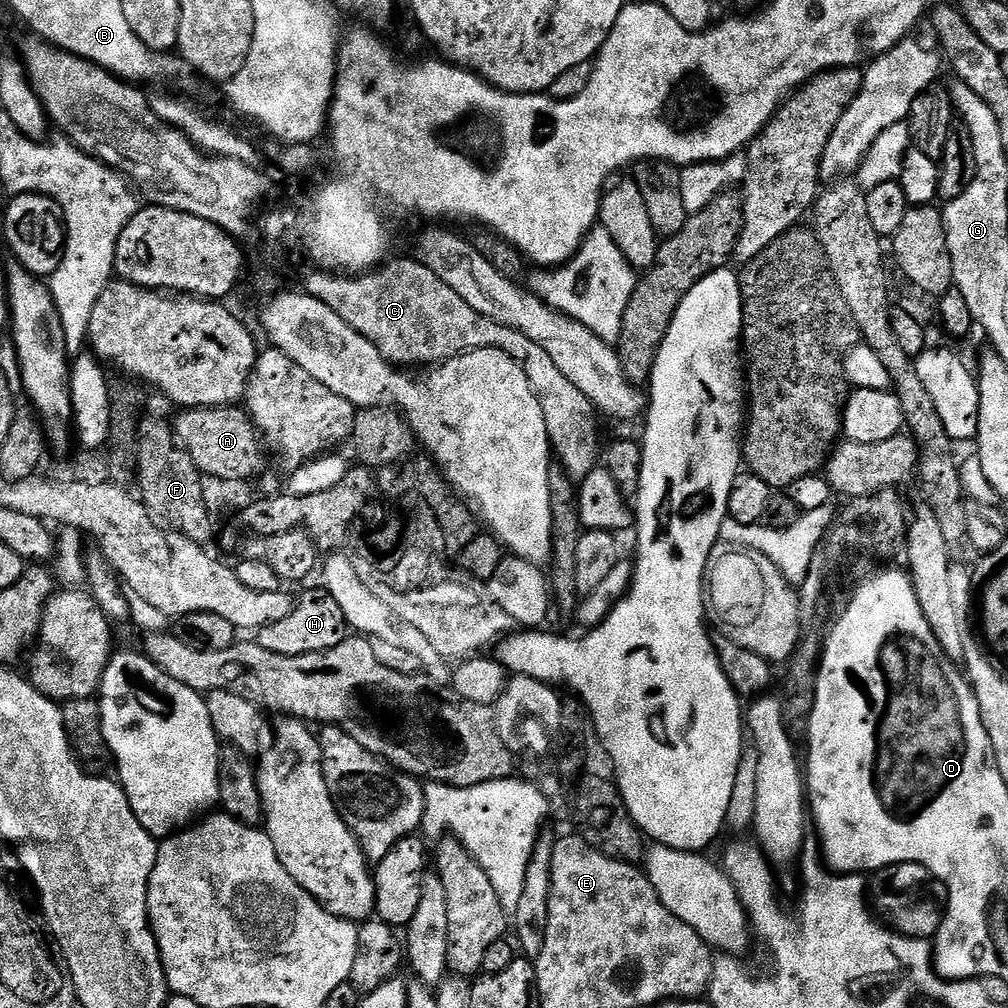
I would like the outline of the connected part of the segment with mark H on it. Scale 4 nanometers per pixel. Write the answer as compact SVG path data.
M317 586L309 592L304 592L295 597L290 614L278 622L270 622L265 628L255 633L254 640L270 650L270 654L286 654L297 656L298 654L314 654L322 650L330 650L330 646L338 646L338 642L347 640L350 635L350 627L331 594L323 587Z

